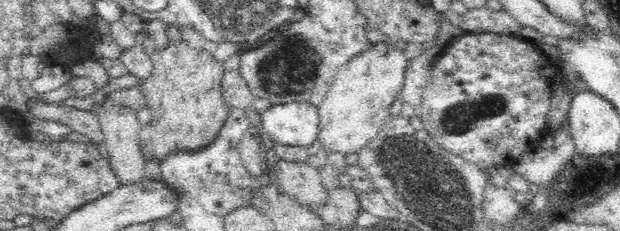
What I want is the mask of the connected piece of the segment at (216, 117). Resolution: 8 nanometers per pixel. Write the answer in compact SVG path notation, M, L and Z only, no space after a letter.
M170 42L167 48L156 50L151 56L153 70L151 76L140 86L143 91L147 107L154 113L154 122L149 129L139 131L138 141L144 160L160 160L173 151L196 151L206 147L218 134L231 113L231 107L221 94L222 78L225 74L224 62L217 62L213 57L213 46L206 50L193 50L186 42Z

